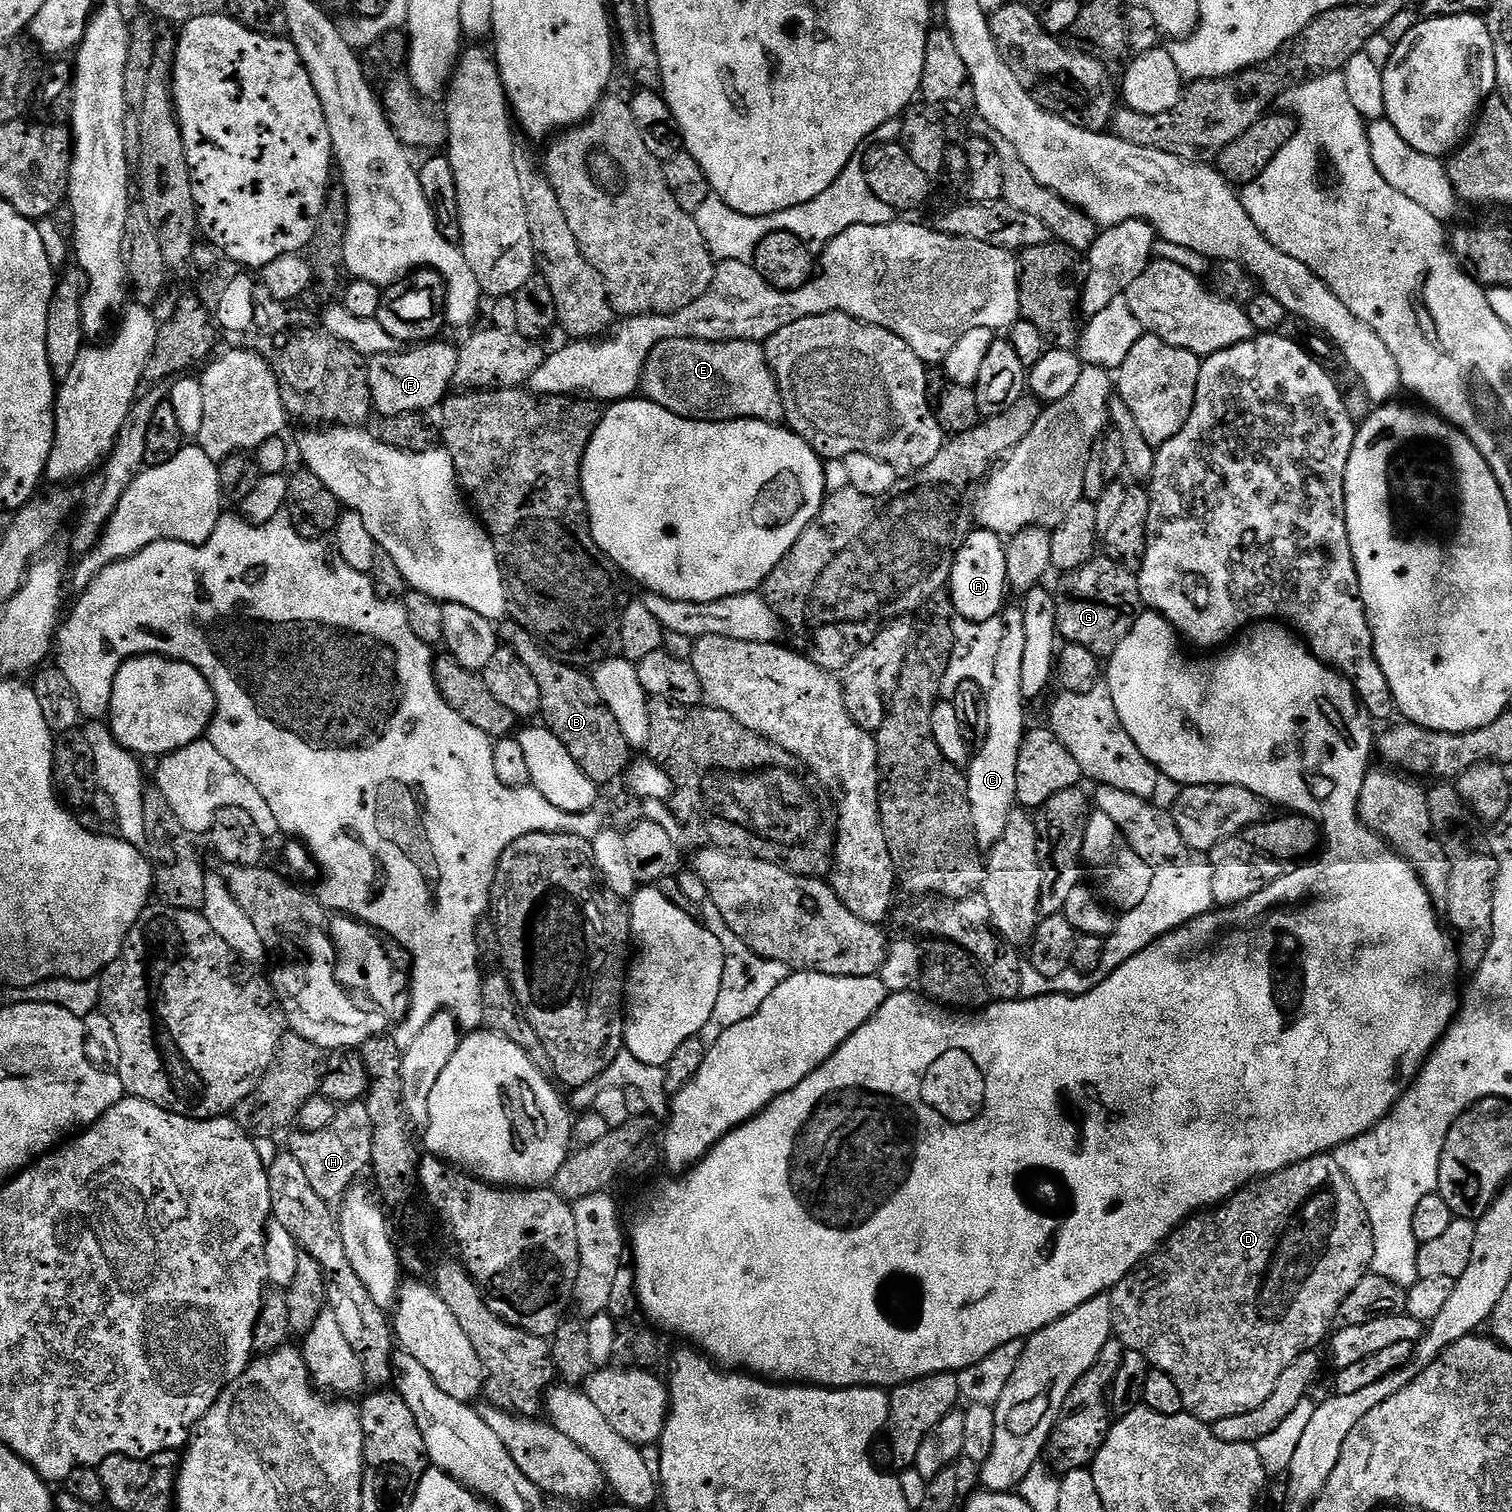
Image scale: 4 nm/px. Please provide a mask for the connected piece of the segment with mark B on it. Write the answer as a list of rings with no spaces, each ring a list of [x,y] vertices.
[[[508,622],[503,627],[499,629],[499,639],[507,647],[512,648],[514,654],[518,654],[518,658],[522,658],[522,662],[526,662],[526,666],[534,674],[534,678],[538,678],[538,690],[542,690],[542,702],[548,706],[542,712],[543,727],[550,729],[554,738],[558,738],[558,742],[562,742],[562,746],[566,746],[566,750],[570,750],[570,758],[574,758],[574,762],[578,762],[578,770],[582,770],[582,774],[586,774],[586,778],[590,778],[590,782],[594,782],[597,786],[604,786],[604,784],[614,783],[619,776],[621,779],[634,759],[634,749],[626,742],[626,734],[622,734],[622,726],[618,726],[618,722],[614,722],[614,714],[610,714],[606,702],[602,702],[602,694],[598,694],[595,679],[589,673],[587,676],[586,673],[580,672],[584,670],[579,667],[565,664],[563,659],[557,658],[549,652],[536,636],[530,634],[530,630],[526,630],[522,625]]]

